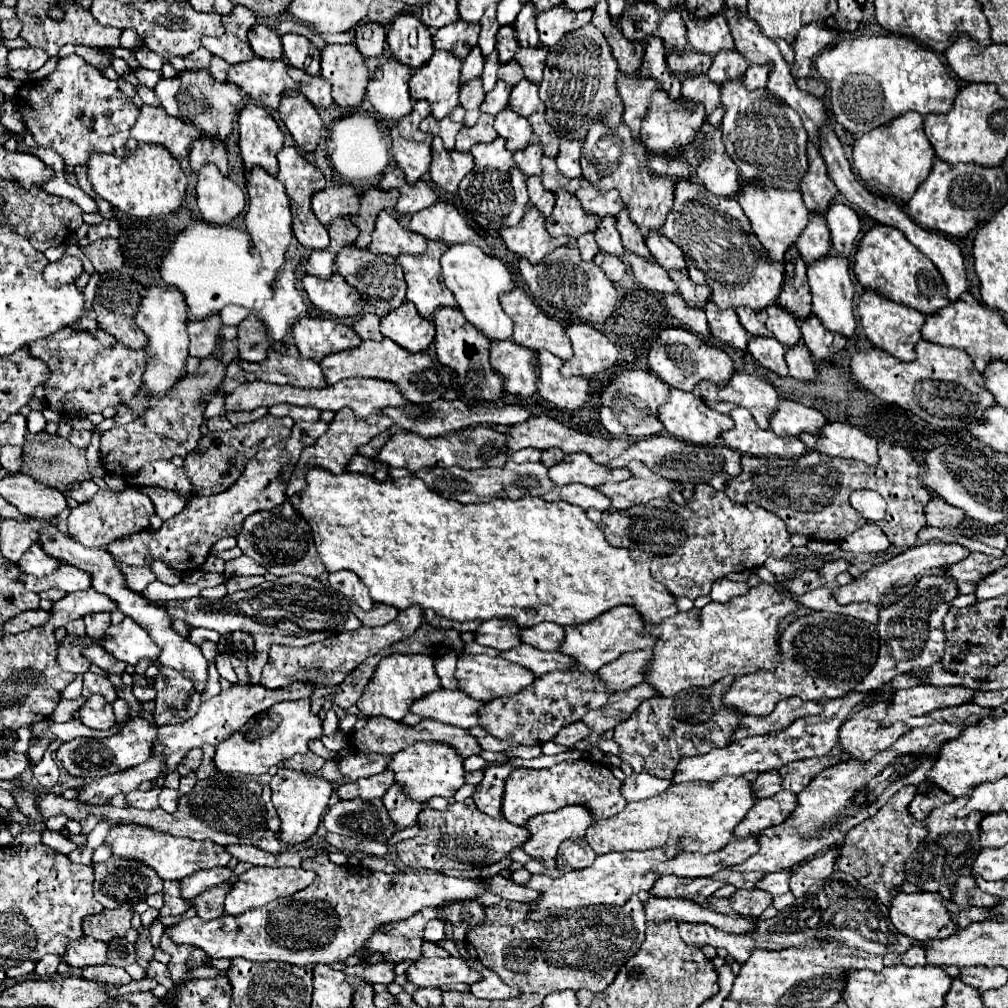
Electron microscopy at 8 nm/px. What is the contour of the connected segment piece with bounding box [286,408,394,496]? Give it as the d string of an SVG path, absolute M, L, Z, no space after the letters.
M350 408L338 410L336 416L334 416L334 420L330 422L328 432L326 432L324 436L320 436L314 446L310 446L310 448L306 448L306 452L302 452L302 456L300 456L300 460L298 460L298 464L296 464L296 472L294 472L294 476L292 476L292 482L290 482L290 486L286 488L286 496L292 496L294 492L300 492L300 490L304 488L304 474L306 474L304 468L322 466L322 468L330 470L332 474L342 474L342 472L346 472L348 462L350 462L352 456L358 452L358 448L364 446L364 444L368 444L374 436L386 432L392 424L394 424L394 422L392 422L388 416L384 416L384 414L374 414L374 416L366 418L366 420L360 420L360 418L354 416L354 412L352 412Z

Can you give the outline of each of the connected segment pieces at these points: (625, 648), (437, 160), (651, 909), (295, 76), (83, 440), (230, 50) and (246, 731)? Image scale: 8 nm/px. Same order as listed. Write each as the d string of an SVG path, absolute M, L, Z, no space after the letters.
M616 606L610 608L608 612L604 612L602 616L598 616L592 622L586 624L572 624L566 630L566 638L560 646L562 654L568 654L576 660L576 664L580 666L578 670L590 670L596 672L600 666L616 660L618 656L626 654L626 652L636 652L636 650L644 650L644 648L654 648L656 638L644 634L644 618L640 618L640 614L632 608L632 606Z
M434 136L432 142L432 164L430 176L432 180L444 188L446 192L456 192L460 180L474 168L474 160L470 152L448 152L442 148L442 140Z
M648 896L644 900L644 914L646 920L652 924L662 924L662 922L706 922L716 928L722 928L724 932L750 932L756 928L756 924L748 920L734 920L728 916L720 916L712 910L700 908L698 904L690 900L674 900L674 898L658 898L658 896Z
M288 68L288 74L292 80L300 84L300 92L314 104L314 106L330 106L330 84L322 76L308 76L308 72L300 68Z
M72 430L72 434L70 434L70 442L74 444L74 446L78 446L78 448L88 448L90 446L90 432L76 432L76 430Z
M224 32L220 38L214 36L204 36L202 46L206 50L210 50L214 56L224 58L228 64L238 64L238 62L246 62L254 56L252 48L248 42L240 40L236 34L232 32Z
M284 700L256 714L252 720L248 720L248 724L244 724L244 728L240 728L236 734L224 740L224 744L218 744L214 766L220 772L260 776L266 774L270 766L276 766L298 752L308 752L308 744L312 740L322 738L322 734L322 720L312 712L310 700Z

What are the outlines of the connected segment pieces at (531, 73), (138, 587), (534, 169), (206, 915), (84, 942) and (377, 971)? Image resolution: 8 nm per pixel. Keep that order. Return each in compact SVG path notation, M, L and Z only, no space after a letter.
M538 44L536 48L518 48L516 52L516 60L520 62L520 66L524 68L524 76L536 84L540 84L542 80L542 70L544 70L544 60L546 60L548 48L544 48L542 44Z
M112 556L114 564L118 564L122 576L126 578L126 584L132 592L144 592L148 584L152 584L156 580L154 572L148 566L140 566L140 568L130 568L128 564L120 564L120 560L116 560L116 556Z
M540 142L528 144L528 148L514 152L514 162L526 176L540 176L540 160L542 160Z
M222 882L216 888L208 888L208 892L202 892L196 896L196 900L188 900L190 906L196 908L196 916L202 920L212 920L224 916L224 908L220 908L220 902L224 902L224 896L230 892L232 884Z
M82 936L80 940L72 940L72 944L68 944L68 948L66 948L64 962L74 968L106 964L108 962L108 944L96 942L90 936Z
M382 962L382 964L374 964L374 966L362 966L362 964L356 964L356 966L350 966L346 968L344 972L346 974L352 974L352 976L360 976L360 978L366 978L374 984L392 984L394 978L396 978L396 972L394 972L394 962Z

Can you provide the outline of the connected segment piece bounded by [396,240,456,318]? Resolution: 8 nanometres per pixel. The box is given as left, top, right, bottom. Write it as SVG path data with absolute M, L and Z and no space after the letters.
M430 240L422 256L398 256L398 264L406 276L406 300L414 302L416 310L430 318L438 306L456 306L456 298L444 286L440 272L440 256L448 246L438 240Z

